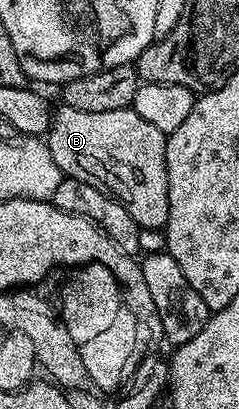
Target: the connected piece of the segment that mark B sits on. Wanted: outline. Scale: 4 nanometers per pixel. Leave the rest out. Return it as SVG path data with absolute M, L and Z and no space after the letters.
M65 105L59 106L53 112L50 130L48 132L48 144L52 153L52 158L56 161L56 165L62 170L63 176L71 179L79 179L88 185L92 185L96 189L106 192L113 197L118 203L122 203L128 209L128 213L132 217L132 221L138 223L139 228L150 231L161 232L168 221L168 165L166 164L166 141L168 138L167 132L156 129L156 125L151 125L149 121L144 121L144 117L140 117L140 113L134 111L133 106L125 107L124 109L112 109L108 113L84 113L80 109L72 109Z

